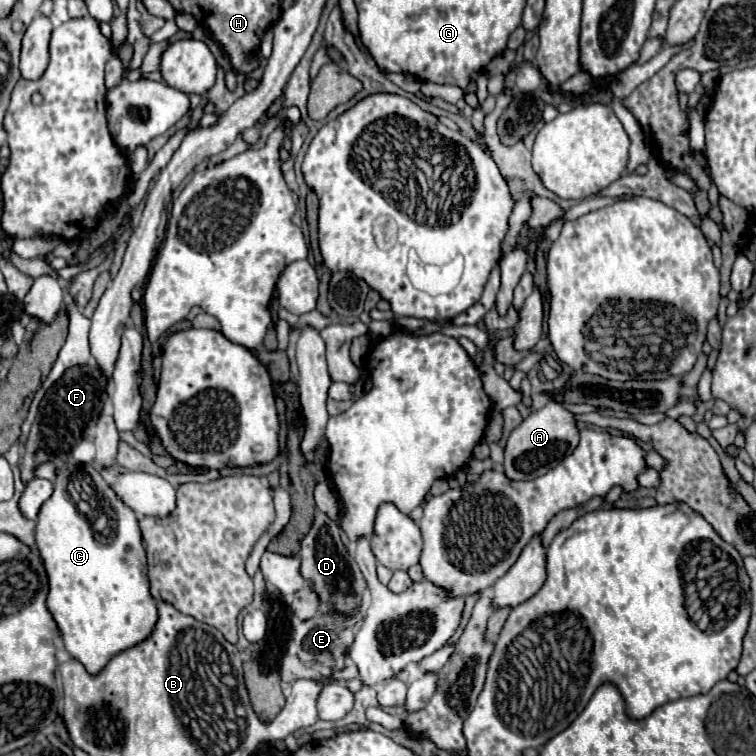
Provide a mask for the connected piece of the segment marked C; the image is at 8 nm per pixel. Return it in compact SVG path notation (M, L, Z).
M76 463L58 467L54 493L42 505L38 515L36 547L48 575L50 591L46 597L46 607L60 629L66 651L72 659L80 661L90 675L98 675L112 655L118 655L120 651L126 651L152 635L158 611L156 601L150 595L146 549L136 513L116 497L116 493L92 465Z

